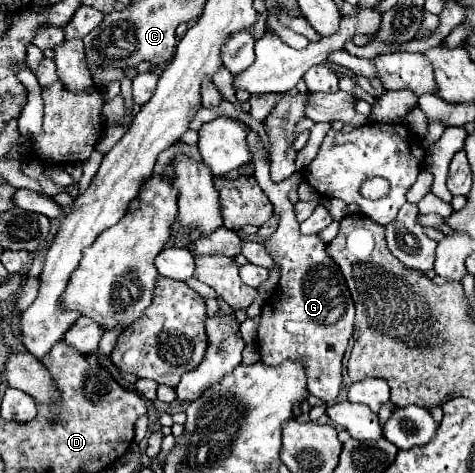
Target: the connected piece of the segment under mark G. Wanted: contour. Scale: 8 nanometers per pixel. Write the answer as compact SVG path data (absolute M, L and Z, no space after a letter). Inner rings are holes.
M249 130L247 140L255 167L253 176L272 202L274 214L281 216L279 228L271 234L265 246L281 268L281 280L261 312L257 330L261 360L269 366L277 366L285 358L305 358L309 394L325 402L333 402L341 388L341 360L353 334L355 306L339 266L327 254L327 244L319 236L303 236L299 230L294 205L288 199L290 191L299 183L299 173L280 183L273 182L269 162L259 156L257 133Z

